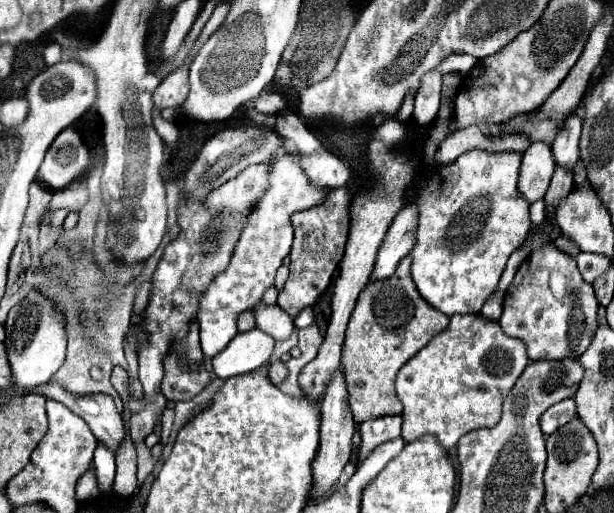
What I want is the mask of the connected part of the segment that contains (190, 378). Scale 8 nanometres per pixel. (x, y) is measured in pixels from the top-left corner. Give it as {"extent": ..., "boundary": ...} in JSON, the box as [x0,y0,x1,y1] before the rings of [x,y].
{"extent":[163,323,211,401],"boundary":[[[197,323],[191,325],[189,335],[183,341],[171,347],[163,365],[165,365],[165,377],[163,377],[165,399],[189,401],[209,385],[211,375],[203,365]]]}

